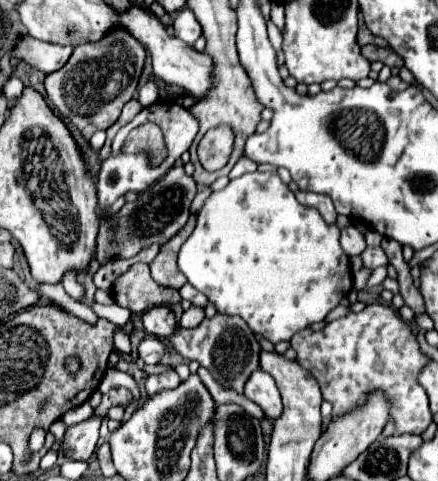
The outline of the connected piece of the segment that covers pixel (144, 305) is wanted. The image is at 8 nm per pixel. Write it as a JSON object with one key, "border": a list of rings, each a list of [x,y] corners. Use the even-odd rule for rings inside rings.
{"border":[[[134,264],[128,272],[118,276],[112,288],[112,298],[116,300],[116,304],[126,306],[132,316],[146,312],[152,306],[180,304],[182,300],[178,290],[156,284],[146,264]]]}

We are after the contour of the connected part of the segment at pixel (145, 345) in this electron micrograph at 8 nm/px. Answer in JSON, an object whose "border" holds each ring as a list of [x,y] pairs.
{"border":[[[152,336],[152,338],[144,338],[144,340],[140,342],[140,346],[138,346],[138,356],[140,356],[146,364],[158,364],[158,362],[162,360],[162,356],[164,356],[164,350],[166,350],[164,340]]]}

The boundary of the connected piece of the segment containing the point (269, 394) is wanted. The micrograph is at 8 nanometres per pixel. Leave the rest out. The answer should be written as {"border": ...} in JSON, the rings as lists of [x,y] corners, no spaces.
{"border":[[[256,370],[250,376],[244,394],[252,402],[256,402],[270,420],[276,420],[280,416],[280,412],[282,412],[282,400],[280,400],[278,388],[274,384],[274,378],[270,374],[266,374],[262,370]]]}

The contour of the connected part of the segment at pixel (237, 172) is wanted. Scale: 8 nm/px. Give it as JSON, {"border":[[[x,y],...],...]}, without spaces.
{"border":[[[240,158],[240,160],[236,162],[236,166],[232,168],[232,172],[230,172],[230,178],[238,178],[238,176],[242,176],[242,174],[246,174],[246,172],[254,172],[256,168],[258,168],[258,164],[256,164],[254,160]]]}

